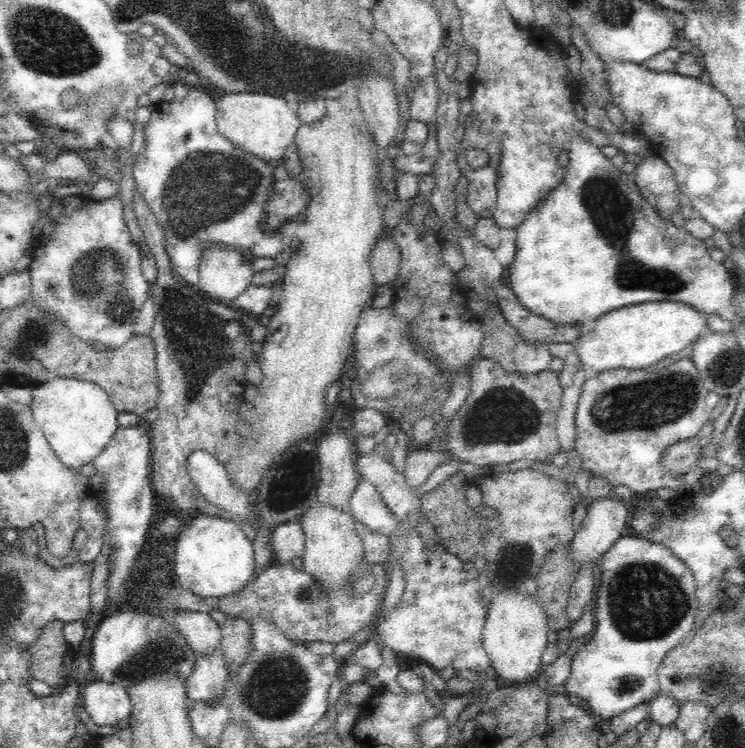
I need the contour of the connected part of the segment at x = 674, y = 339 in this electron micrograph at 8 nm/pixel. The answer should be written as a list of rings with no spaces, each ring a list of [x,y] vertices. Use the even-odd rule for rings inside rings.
[[[648,302],[638,308],[618,308],[596,318],[596,324],[592,331],[582,332],[575,342],[575,353],[579,358],[579,364],[583,369],[590,370],[593,375],[602,370],[612,368],[648,368],[652,364],[658,364],[660,360],[670,360],[677,356],[680,350],[692,345],[702,334],[706,332],[706,315],[697,311],[692,306],[680,302]]]

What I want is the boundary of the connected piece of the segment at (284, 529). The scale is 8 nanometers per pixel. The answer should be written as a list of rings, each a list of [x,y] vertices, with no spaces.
[[[291,520],[280,524],[270,541],[275,563],[291,562],[304,554],[304,529],[302,521]]]

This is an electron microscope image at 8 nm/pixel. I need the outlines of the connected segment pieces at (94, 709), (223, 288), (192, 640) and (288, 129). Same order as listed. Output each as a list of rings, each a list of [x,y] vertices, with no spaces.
[[[98,680],[84,683],[80,689],[80,705],[98,726],[116,727],[131,717],[130,695],[119,684]]]
[[[222,242],[202,248],[198,286],[212,300],[234,300],[251,285],[252,279],[252,266],[238,249]]]
[[[184,612],[178,614],[172,627],[187,640],[197,655],[212,655],[222,649],[222,628],[209,614]]]
[[[226,94],[220,100],[216,100],[215,108],[218,133],[233,146],[254,154],[266,162],[286,158],[285,154],[288,149],[294,148],[296,134],[303,126],[297,112],[290,108],[286,98],[278,98],[278,96],[270,96],[270,94]]]

